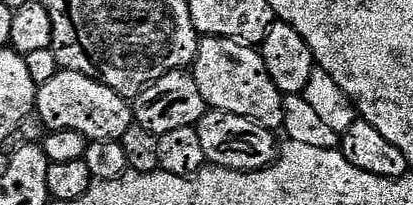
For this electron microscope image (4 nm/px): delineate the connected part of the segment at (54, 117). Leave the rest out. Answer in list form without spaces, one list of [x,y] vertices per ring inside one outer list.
[[[58,70],[55,76],[39,83],[36,116],[47,124],[47,129],[79,132],[87,141],[121,140],[129,128],[135,127],[134,110],[127,97],[121,96],[94,76],[69,70]]]

